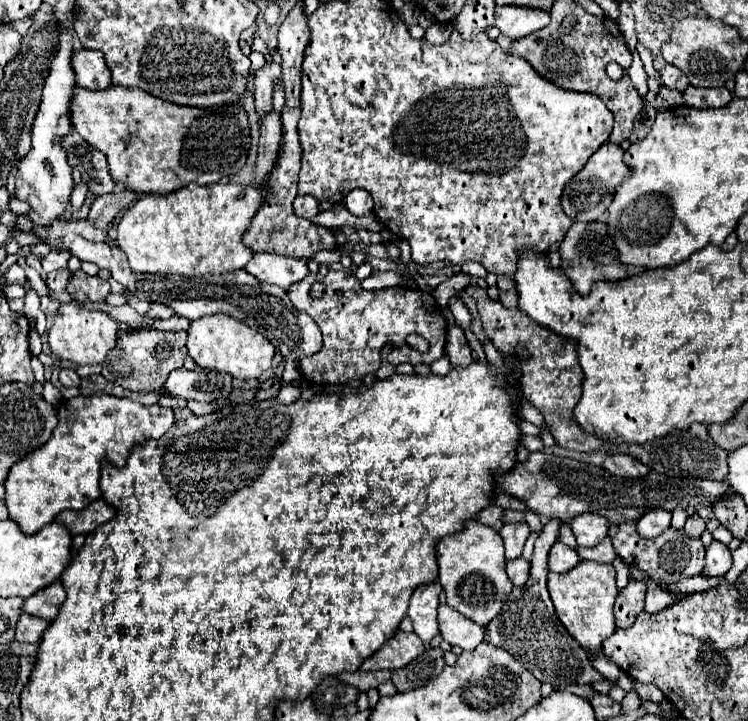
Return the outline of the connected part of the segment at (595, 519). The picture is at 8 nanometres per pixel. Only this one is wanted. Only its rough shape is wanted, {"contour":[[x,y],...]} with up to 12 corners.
{"contour":[[600,514],[570,522],[578,546],[596,546],[610,522]]}

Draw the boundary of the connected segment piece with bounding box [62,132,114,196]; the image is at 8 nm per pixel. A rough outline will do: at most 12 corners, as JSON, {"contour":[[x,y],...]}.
{"contour":[[76,132],[62,138],[70,166],[94,196],[112,192],[102,152]]}

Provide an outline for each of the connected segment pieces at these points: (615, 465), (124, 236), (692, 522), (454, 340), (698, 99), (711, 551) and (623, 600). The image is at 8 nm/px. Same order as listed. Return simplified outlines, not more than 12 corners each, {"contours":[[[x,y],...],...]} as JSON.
{"contours":[[[612,454],[604,468],[622,478],[642,478],[648,466],[628,454]],[[188,184],[126,210],[130,268],[186,278],[252,258],[254,186]],[[698,514],[686,520],[684,530],[692,538],[700,538],[706,530]],[[458,324],[450,326],[446,354],[454,368],[472,362],[472,350]],[[688,86],[690,108],[722,108],[732,100],[726,88]],[[714,540],[706,548],[706,576],[724,576],[732,566],[728,546]],[[630,580],[616,598],[616,626],[644,610],[646,584]]]}

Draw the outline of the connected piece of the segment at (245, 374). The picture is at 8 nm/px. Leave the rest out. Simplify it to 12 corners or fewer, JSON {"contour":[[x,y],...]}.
{"contour":[[228,314],[192,322],[198,366],[242,380],[272,368],[274,346]]}

